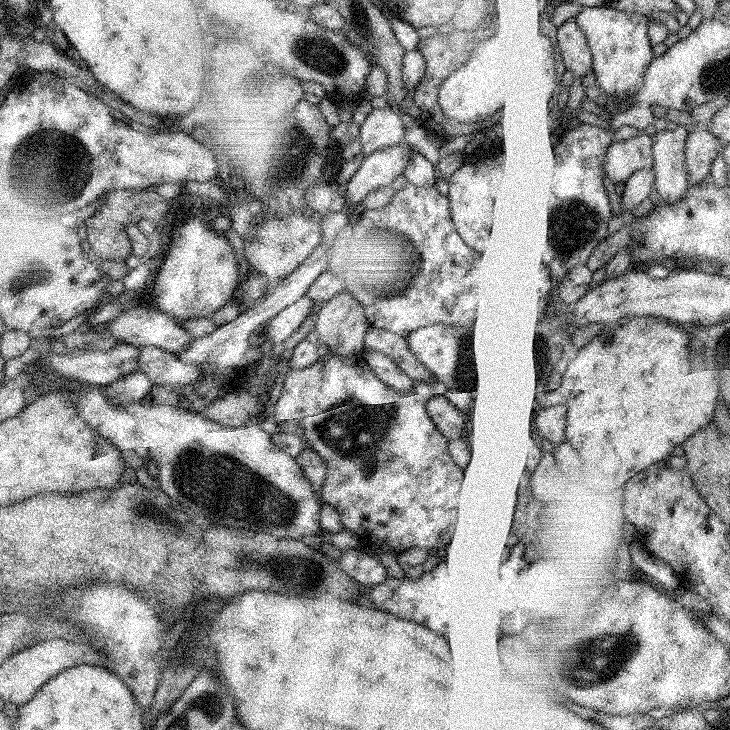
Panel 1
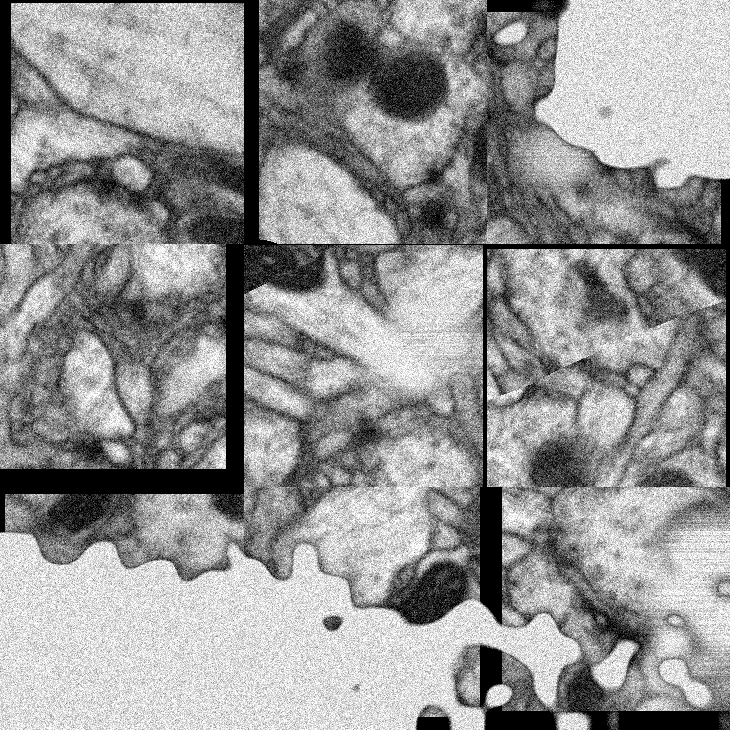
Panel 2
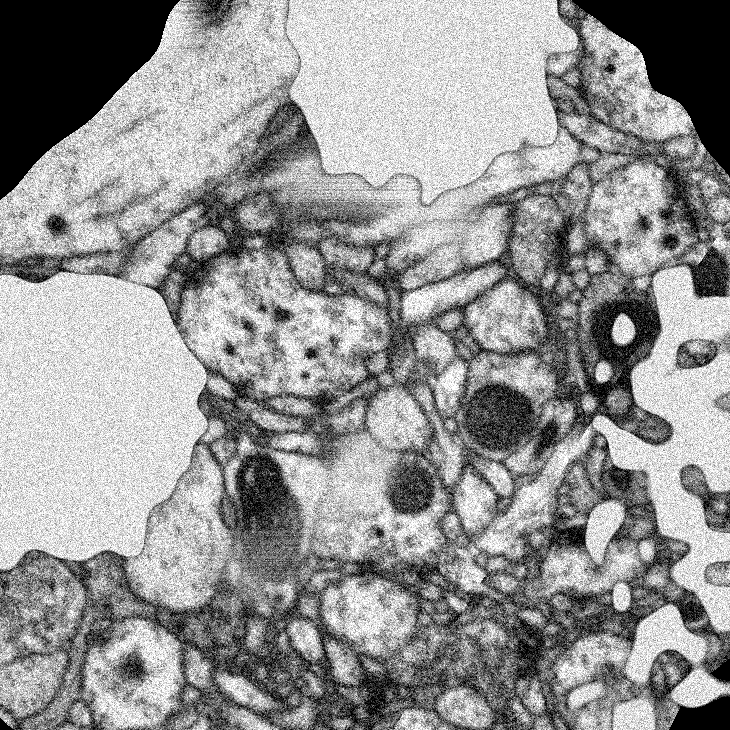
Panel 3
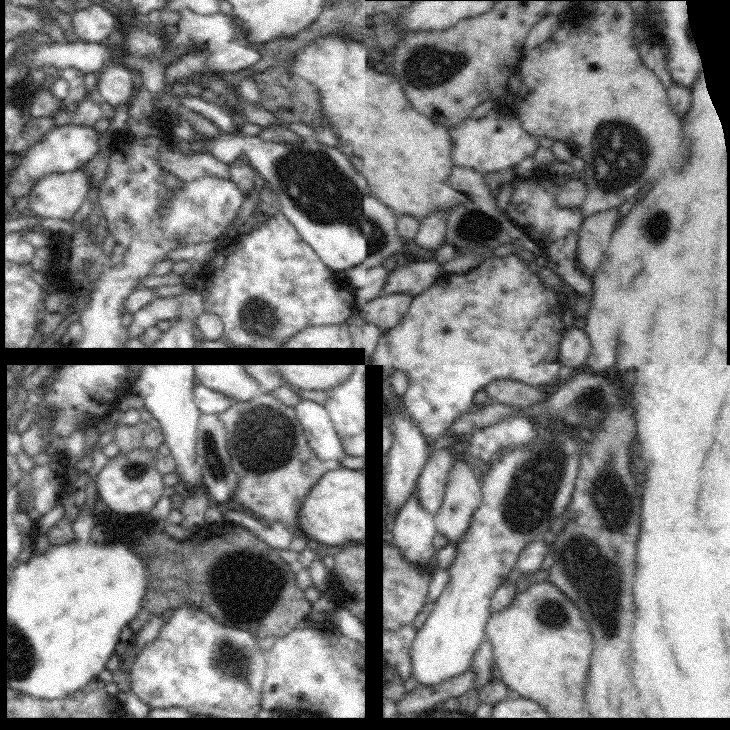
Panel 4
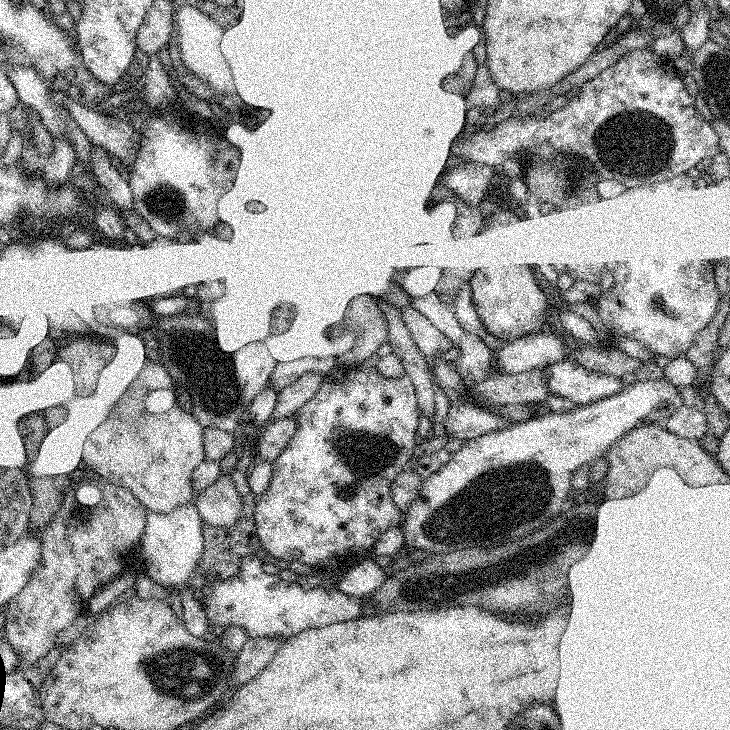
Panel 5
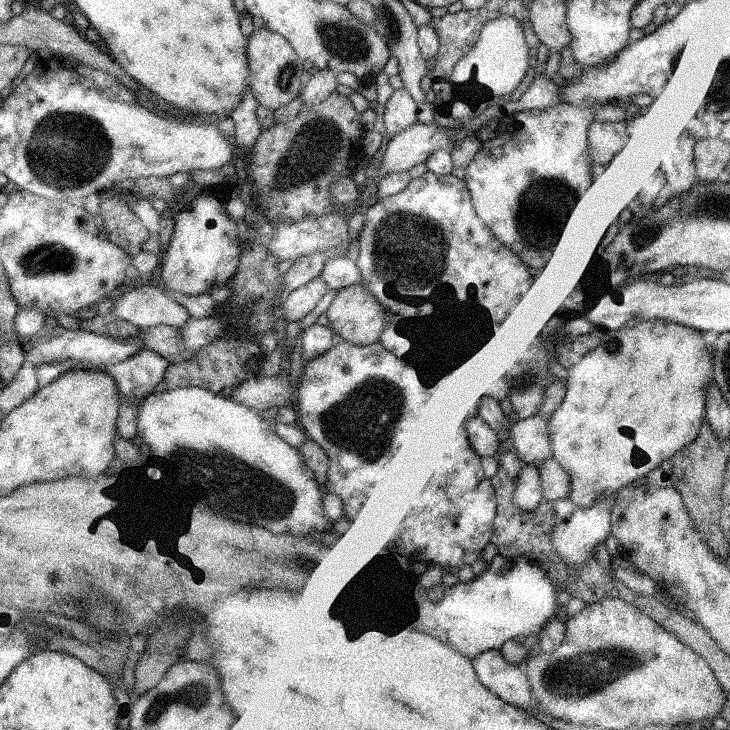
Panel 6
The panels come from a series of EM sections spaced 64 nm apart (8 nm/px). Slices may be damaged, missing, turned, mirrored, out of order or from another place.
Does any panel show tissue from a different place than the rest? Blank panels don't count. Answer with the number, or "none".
none

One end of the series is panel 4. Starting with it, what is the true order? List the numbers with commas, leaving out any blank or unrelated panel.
4, 3, 2, 5, 1, 6

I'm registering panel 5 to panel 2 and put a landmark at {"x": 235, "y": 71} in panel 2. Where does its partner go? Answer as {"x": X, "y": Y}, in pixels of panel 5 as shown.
{"x": 462, "y": 688}

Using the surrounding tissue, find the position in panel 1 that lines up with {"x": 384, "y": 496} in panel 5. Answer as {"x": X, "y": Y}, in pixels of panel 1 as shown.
{"x": 329, "y": 476}

